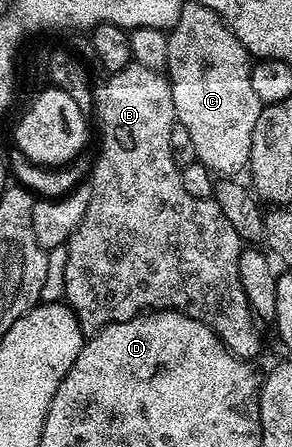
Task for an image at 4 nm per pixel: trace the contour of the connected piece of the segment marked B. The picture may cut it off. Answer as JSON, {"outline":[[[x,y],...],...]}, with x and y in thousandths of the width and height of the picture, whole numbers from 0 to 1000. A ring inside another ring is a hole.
{"outline":[[[449,141],[411,161],[373,166],[360,177],[366,179],[363,192],[353,199],[339,197],[329,208],[329,262],[349,268],[349,336],[336,342],[322,389],[301,398],[301,412],[315,427],[315,445],[301,445],[301,472],[288,472],[288,490],[267,501],[229,546],[233,588],[212,602],[216,629],[226,635],[223,680],[253,694],[267,725],[281,729],[284,747],[295,749],[336,745],[363,727],[438,718],[517,696],[592,691],[603,700],[640,700],[647,709],[692,716],[729,745],[757,756],[788,787],[832,803],[870,803],[870,796],[897,781],[897,745],[884,738],[887,720],[856,694],[856,680],[836,660],[836,642],[822,633],[822,615],[815,613],[815,573],[829,568],[836,541],[795,508],[795,499],[781,499],[781,490],[767,481],[767,472],[747,461],[743,447],[671,445],[658,436],[644,436],[644,427],[630,427],[623,383],[589,347],[589,329],[582,327],[589,284],[603,275],[603,264],[579,170],[538,154],[510,154],[490,145]]]}

